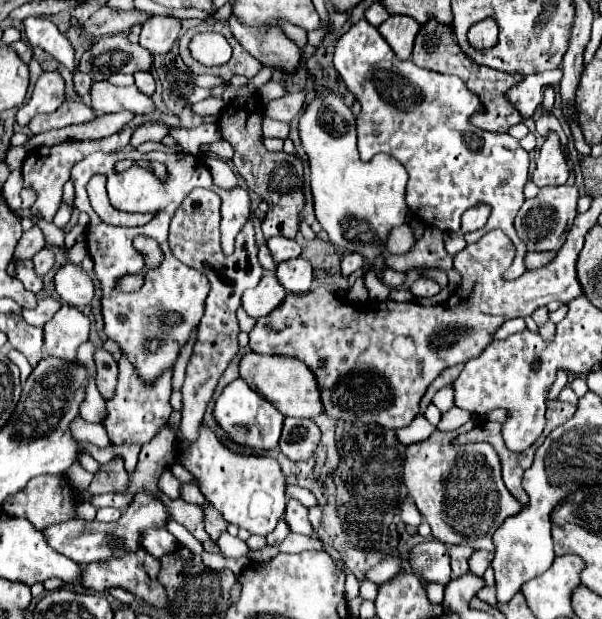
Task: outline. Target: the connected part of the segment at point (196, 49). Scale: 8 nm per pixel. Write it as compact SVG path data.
M210 31L194 35L188 49L190 55L206 67L226 65L232 57L232 47L228 45L228 41L220 33L210 33Z

